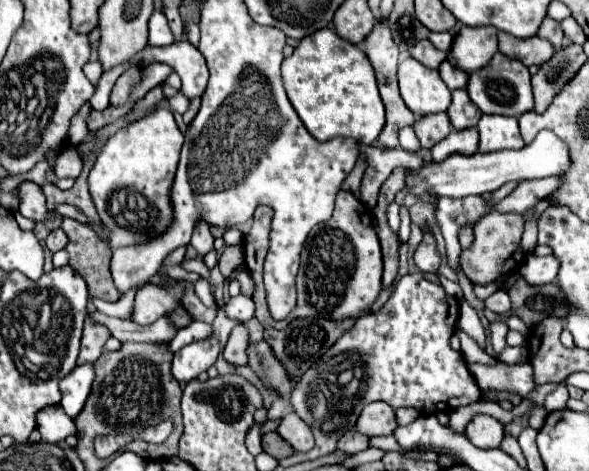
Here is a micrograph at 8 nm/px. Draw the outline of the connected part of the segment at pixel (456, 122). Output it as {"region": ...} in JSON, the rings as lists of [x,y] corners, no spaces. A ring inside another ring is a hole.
{"region":[[[457,89],[453,91],[453,101],[447,109],[447,115],[455,129],[467,129],[467,127],[475,127],[483,113],[479,113],[479,107],[473,105],[465,89]]]}

